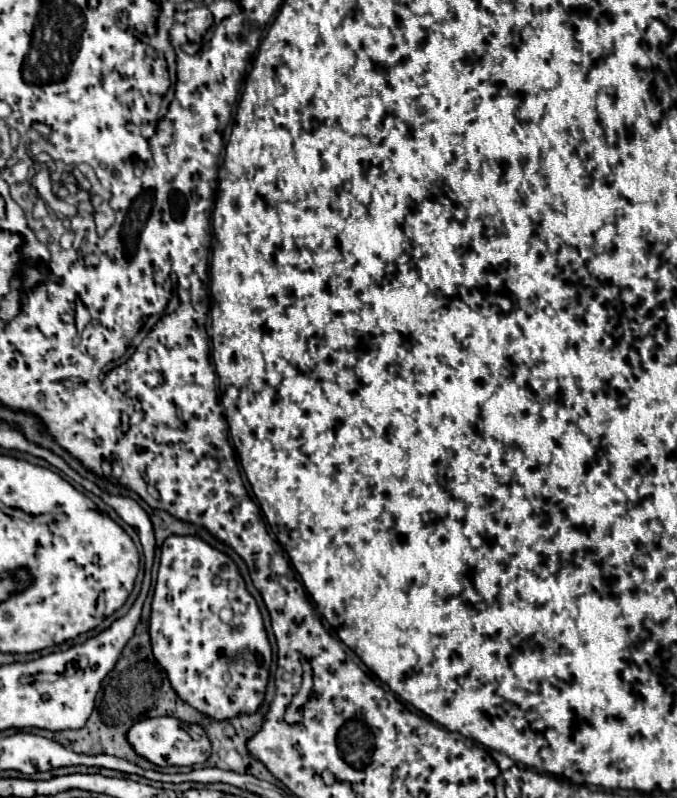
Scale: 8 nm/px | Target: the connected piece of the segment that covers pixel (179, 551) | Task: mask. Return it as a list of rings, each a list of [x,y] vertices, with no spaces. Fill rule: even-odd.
[[[171,535],[165,539],[161,547],[161,565],[157,571],[155,595],[151,603],[149,635],[153,657],[169,675],[171,687],[201,715],[217,721],[233,719],[233,715],[255,713],[263,703],[271,667],[271,645],[263,627],[259,607],[247,591],[233,559],[205,543],[201,537]],[[223,607],[233,611],[233,619],[229,623],[223,623],[219,619],[219,611]]]

